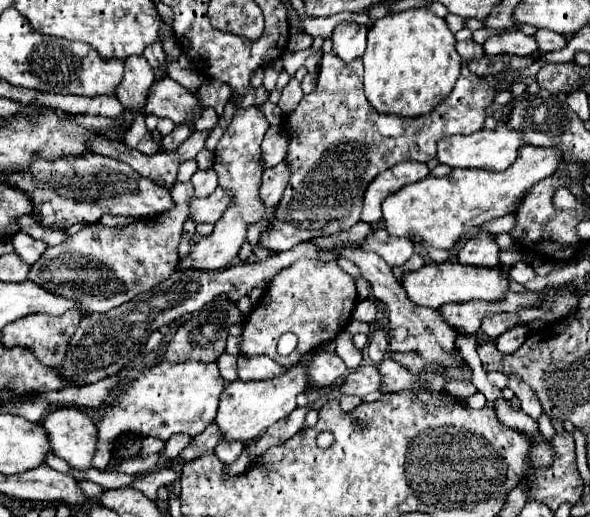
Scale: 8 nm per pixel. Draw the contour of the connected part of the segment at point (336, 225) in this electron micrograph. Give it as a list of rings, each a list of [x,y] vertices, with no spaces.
[[[333,52],[325,54],[319,68],[317,88],[311,94],[303,96],[297,108],[287,114],[285,134],[289,140],[289,150],[285,156],[285,162],[289,166],[289,182],[285,186],[281,202],[277,204],[273,212],[271,230],[259,238],[259,246],[265,250],[283,252],[315,236],[349,230],[353,224],[359,222],[365,188],[377,174],[405,160],[427,162],[435,158],[435,146],[445,136],[473,134],[481,130],[485,122],[483,112],[489,104],[493,104],[495,94],[497,90],[483,78],[471,74],[467,68],[467,62],[463,62],[461,76],[453,88],[453,94],[449,94],[449,98],[445,98],[445,102],[441,102],[441,106],[437,106],[437,110],[433,110],[429,118],[393,118],[393,114],[391,116],[377,114],[377,110],[369,106],[369,100],[365,98],[365,92],[363,92],[361,60],[353,60],[351,64],[345,64]]]

